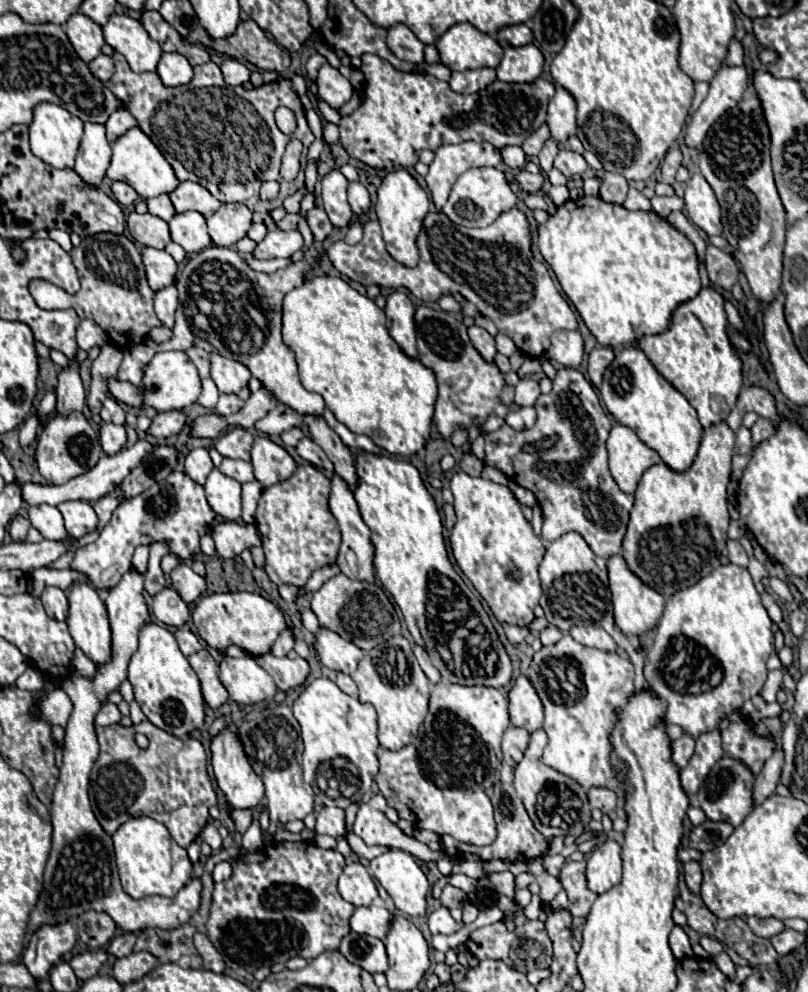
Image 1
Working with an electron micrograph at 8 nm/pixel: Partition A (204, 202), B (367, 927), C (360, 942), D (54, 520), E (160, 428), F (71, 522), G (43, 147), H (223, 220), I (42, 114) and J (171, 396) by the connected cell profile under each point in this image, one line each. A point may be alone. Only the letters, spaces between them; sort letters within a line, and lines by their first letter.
A
B
C
D
E
F
G I
H
J

